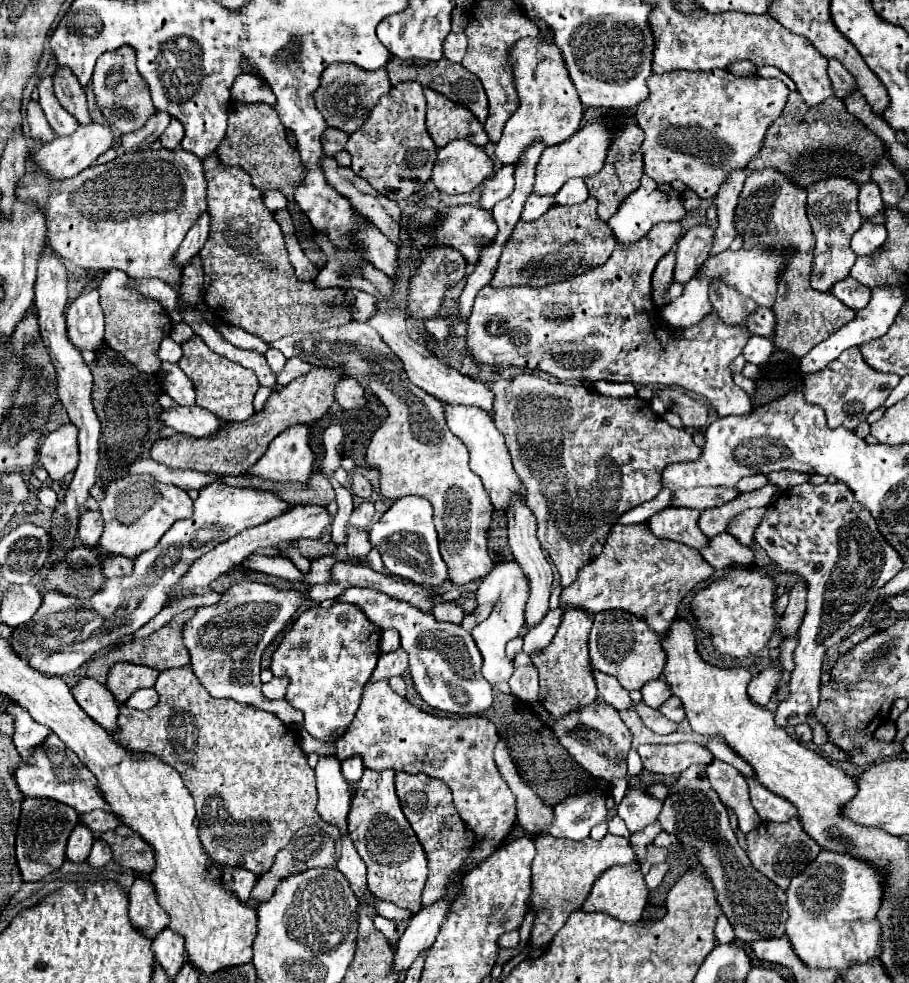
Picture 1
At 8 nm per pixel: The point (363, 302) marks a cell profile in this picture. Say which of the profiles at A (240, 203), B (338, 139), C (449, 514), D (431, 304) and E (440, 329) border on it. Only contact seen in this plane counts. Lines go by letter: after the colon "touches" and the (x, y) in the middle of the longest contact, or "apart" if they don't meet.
A: touches (345, 305)
B: apart
C: touches (359, 321)
D: apart
E: apart

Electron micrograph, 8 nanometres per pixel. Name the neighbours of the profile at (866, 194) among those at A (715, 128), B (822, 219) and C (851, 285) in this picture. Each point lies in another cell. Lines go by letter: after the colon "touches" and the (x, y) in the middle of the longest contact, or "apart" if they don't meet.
A: apart
B: touches (857, 203)
C: apart

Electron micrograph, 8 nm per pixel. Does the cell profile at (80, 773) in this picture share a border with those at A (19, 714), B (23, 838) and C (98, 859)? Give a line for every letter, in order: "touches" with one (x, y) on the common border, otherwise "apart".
A: touches (32, 753)
B: touches (55, 800)
C: apart

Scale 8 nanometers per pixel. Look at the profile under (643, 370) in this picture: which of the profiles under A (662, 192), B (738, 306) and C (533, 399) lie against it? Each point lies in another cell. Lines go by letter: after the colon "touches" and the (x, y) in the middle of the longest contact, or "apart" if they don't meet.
A: touches (647, 233)
B: touches (724, 322)
C: touches (570, 383)

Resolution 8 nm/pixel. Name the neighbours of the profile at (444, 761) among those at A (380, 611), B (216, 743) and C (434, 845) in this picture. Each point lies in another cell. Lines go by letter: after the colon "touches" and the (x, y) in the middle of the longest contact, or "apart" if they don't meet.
A: touches (467, 715)
B: touches (298, 743)
C: touches (453, 805)

